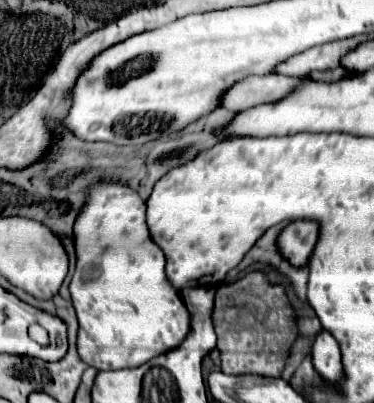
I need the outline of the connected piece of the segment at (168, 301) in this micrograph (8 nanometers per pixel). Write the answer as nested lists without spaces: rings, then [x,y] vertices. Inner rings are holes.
[[[97,181],[87,189],[87,201],[73,225],[77,269],[69,291],[79,319],[77,353],[89,367],[99,371],[139,367],[141,363],[177,347],[189,331],[189,311],[177,289],[165,277],[165,255],[149,235],[145,211],[147,205],[133,187],[123,185],[121,181]]]

